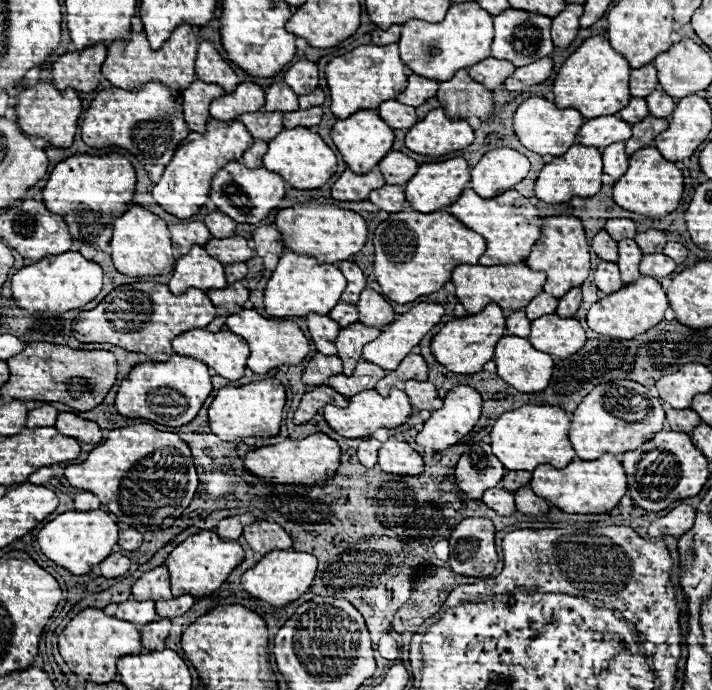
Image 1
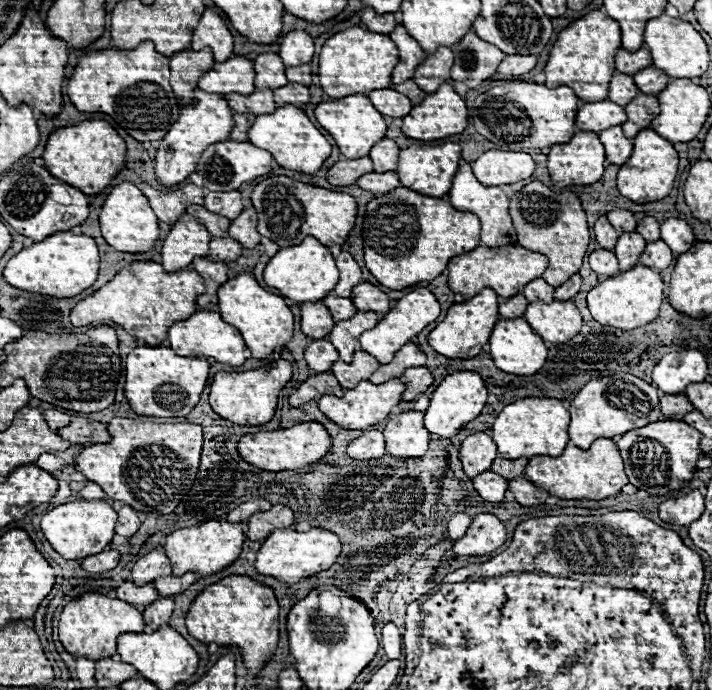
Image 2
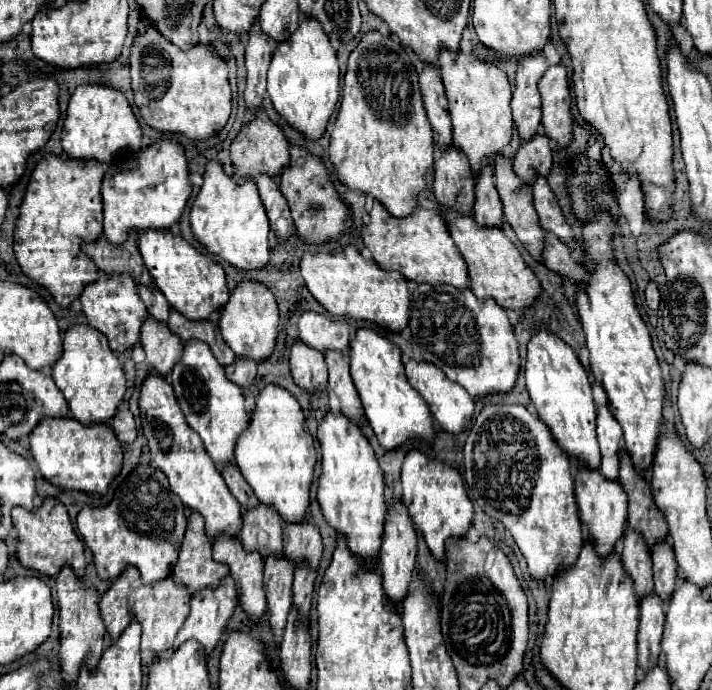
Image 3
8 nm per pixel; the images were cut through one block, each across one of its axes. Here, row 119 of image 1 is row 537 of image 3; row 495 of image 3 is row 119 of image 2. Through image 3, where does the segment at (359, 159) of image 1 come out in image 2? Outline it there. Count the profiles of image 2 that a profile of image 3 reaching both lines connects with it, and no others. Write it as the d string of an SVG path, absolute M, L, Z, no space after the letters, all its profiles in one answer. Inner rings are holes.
M354 94L354 96L330 100L330 102L320 102L314 110L314 116L320 122L320 126L332 134L340 152L352 160L368 156L370 148L386 136L384 116L370 104L368 96L364 96L364 94Z

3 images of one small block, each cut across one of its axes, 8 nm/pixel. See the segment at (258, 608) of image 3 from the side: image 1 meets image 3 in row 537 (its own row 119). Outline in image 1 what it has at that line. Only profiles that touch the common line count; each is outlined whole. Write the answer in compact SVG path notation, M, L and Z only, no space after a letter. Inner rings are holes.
M240 82L232 94L224 94L210 104L216 120L236 120L242 112L254 112L264 106L264 90L254 82Z

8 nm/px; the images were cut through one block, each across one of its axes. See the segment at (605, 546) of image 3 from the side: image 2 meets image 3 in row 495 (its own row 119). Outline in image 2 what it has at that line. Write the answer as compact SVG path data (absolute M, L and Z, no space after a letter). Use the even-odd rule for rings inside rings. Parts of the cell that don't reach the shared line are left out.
M612 100L586 102L576 112L576 128L578 130L602 132L602 130L606 130L610 126L620 126L624 122L626 122L624 108L614 104Z

